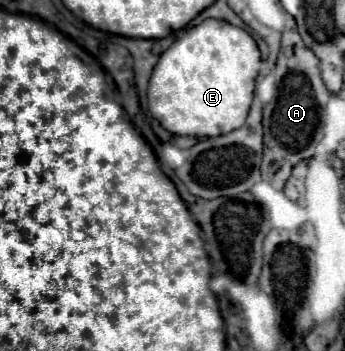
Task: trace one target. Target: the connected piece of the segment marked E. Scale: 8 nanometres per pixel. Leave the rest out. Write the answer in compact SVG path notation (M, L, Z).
M208 18L198 26L180 31L174 44L160 56L148 86L150 114L162 124L162 128L166 128L172 134L196 136L196 138L228 134L246 122L252 104L254 80L258 72L260 72L260 50L254 38L246 30L236 28L226 20Z

